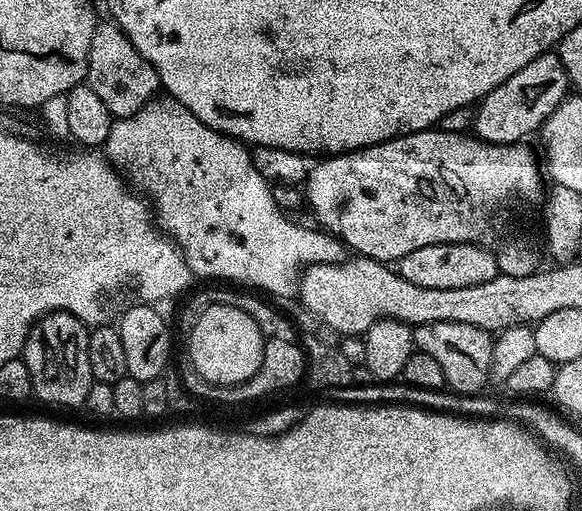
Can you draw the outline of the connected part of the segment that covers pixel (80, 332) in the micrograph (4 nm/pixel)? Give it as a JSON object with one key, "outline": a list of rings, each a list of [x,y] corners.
{"outline":[[[47,313],[39,329],[29,333],[22,354],[30,367],[33,394],[48,405],[83,406],[94,383],[88,358],[89,326],[69,313]]]}

